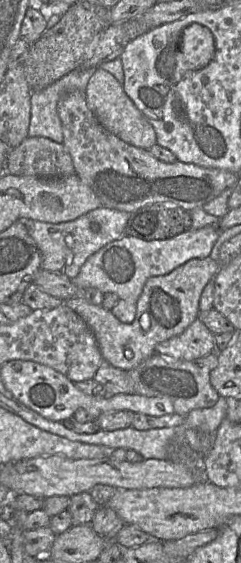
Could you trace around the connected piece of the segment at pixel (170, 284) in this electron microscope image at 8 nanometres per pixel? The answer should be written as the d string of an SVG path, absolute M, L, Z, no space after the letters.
M193 258L166 275L149 278L137 300L135 319L131 323L119 321L112 311L102 305L89 303L82 295L64 301L90 327L104 360L112 366L130 371L155 353L158 343L181 334L198 317L199 301L206 284L220 269L217 260Z

